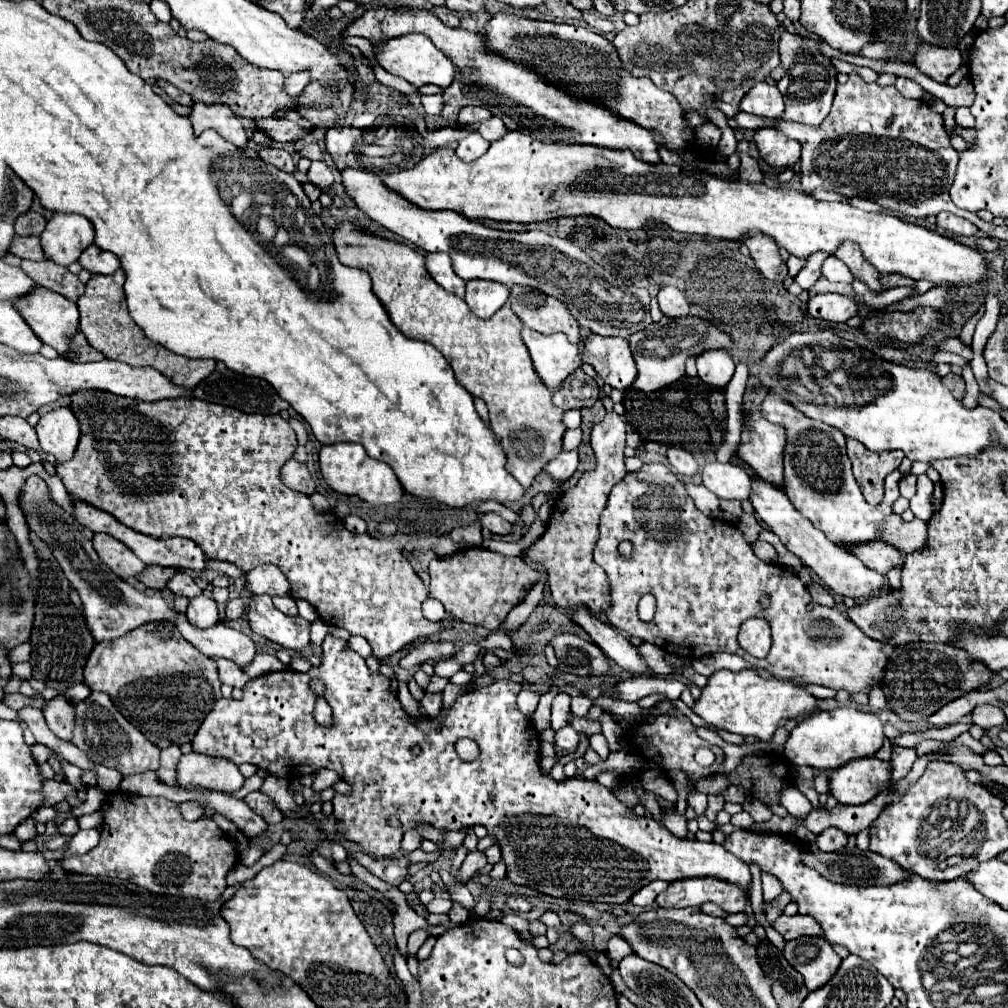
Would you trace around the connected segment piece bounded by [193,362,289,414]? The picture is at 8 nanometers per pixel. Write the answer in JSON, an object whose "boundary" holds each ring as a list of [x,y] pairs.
{"boundary":[[[217,362],[215,372],[211,372],[211,376],[207,376],[207,380],[201,380],[195,386],[193,396],[199,398],[199,400],[207,400],[207,402],[231,406],[231,408],[237,408],[241,412],[277,414],[277,412],[289,408],[289,404],[279,398],[279,394],[273,390],[271,384],[267,384],[265,380],[259,380],[259,378],[247,378],[247,376],[237,374],[237,372],[231,372],[223,362]]]}

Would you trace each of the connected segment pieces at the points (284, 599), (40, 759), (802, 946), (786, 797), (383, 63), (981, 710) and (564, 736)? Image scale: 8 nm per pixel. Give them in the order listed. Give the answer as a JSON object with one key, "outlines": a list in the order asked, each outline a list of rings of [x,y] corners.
{"outlines":[[[[275,596],[273,604],[287,616],[297,616],[297,604],[291,596]]],[[[35,742],[35,744],[31,746],[31,752],[33,752],[33,758],[35,758],[37,764],[47,762],[47,760],[55,754],[55,750],[51,750],[49,746],[43,746],[43,744],[39,744],[39,742]]],[[[809,936],[789,940],[783,956],[805,978],[807,990],[817,990],[827,984],[841,964],[841,958],[835,954],[831,944],[827,944],[827,940]]],[[[793,786],[785,788],[781,796],[783,796],[783,798],[781,798],[783,806],[787,808],[787,812],[789,812],[793,818],[803,820],[803,818],[807,818],[807,814],[813,810],[813,808],[811,808],[811,802],[809,802],[797,788],[793,788]]],[[[405,34],[391,40],[383,40],[381,44],[373,46],[373,54],[375,54],[375,62],[381,68],[385,68],[389,74],[401,76],[415,88],[421,88],[423,84],[435,84],[445,90],[451,84],[453,76],[459,74],[453,62],[441,50],[437,50],[427,36],[421,36],[421,34]]],[[[985,704],[985,706],[977,706],[977,708],[971,712],[971,722],[973,722],[973,724],[979,724],[979,726],[985,728],[985,730],[989,730],[989,728],[993,728],[993,726],[1001,726],[1003,722],[1007,722],[1007,718],[1005,718],[1005,714],[1003,714],[1001,708]]],[[[565,726],[565,728],[555,732],[555,746],[563,748],[567,752],[575,750],[579,746],[579,734],[571,726]]]]}

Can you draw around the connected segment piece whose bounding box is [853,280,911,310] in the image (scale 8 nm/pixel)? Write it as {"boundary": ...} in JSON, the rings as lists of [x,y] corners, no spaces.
{"boundary":[[[855,280],[853,282],[853,290],[855,290],[855,296],[859,300],[863,300],[867,306],[873,306],[877,310],[883,310],[907,296],[911,296],[911,288],[895,288],[895,290],[881,290],[881,292],[875,292],[871,288],[867,288],[867,284]]]}

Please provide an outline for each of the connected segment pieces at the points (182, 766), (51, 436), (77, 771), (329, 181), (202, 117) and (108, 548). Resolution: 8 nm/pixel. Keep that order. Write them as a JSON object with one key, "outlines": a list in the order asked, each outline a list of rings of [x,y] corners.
{"outlines":[[[[191,752],[183,754],[177,764],[177,782],[187,790],[199,788],[231,794],[243,786],[245,778],[239,768],[225,758]]],[[[55,408],[43,414],[35,430],[43,452],[53,454],[57,462],[71,460],[79,442],[79,422],[69,408]]],[[[59,758],[59,762],[61,762],[61,768],[63,768],[63,772],[65,772],[69,784],[73,784],[75,788],[83,788],[83,782],[81,782],[81,774],[83,774],[83,770],[81,770],[79,766],[67,762],[67,760],[61,760],[61,758]]],[[[311,162],[307,178],[309,178],[309,182],[313,182],[321,190],[335,184],[335,176],[333,176],[331,168],[325,162]]],[[[193,100],[189,120],[193,124],[195,134],[213,128],[219,136],[233,142],[235,146],[239,148],[247,146],[247,132],[241,120],[225,104],[203,104],[201,100]]],[[[95,534],[93,546],[95,546],[101,562],[105,562],[123,580],[137,576],[139,572],[145,570],[145,564],[137,558],[137,554],[133,554],[123,542],[115,540],[113,536]]]]}

